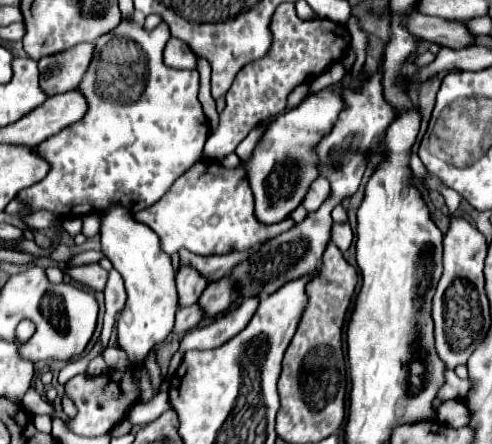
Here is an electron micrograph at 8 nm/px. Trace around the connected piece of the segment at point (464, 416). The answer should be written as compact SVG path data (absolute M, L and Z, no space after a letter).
M450 399L436 407L436 421L444 423L446 427L464 427L470 423L470 409L462 399Z

